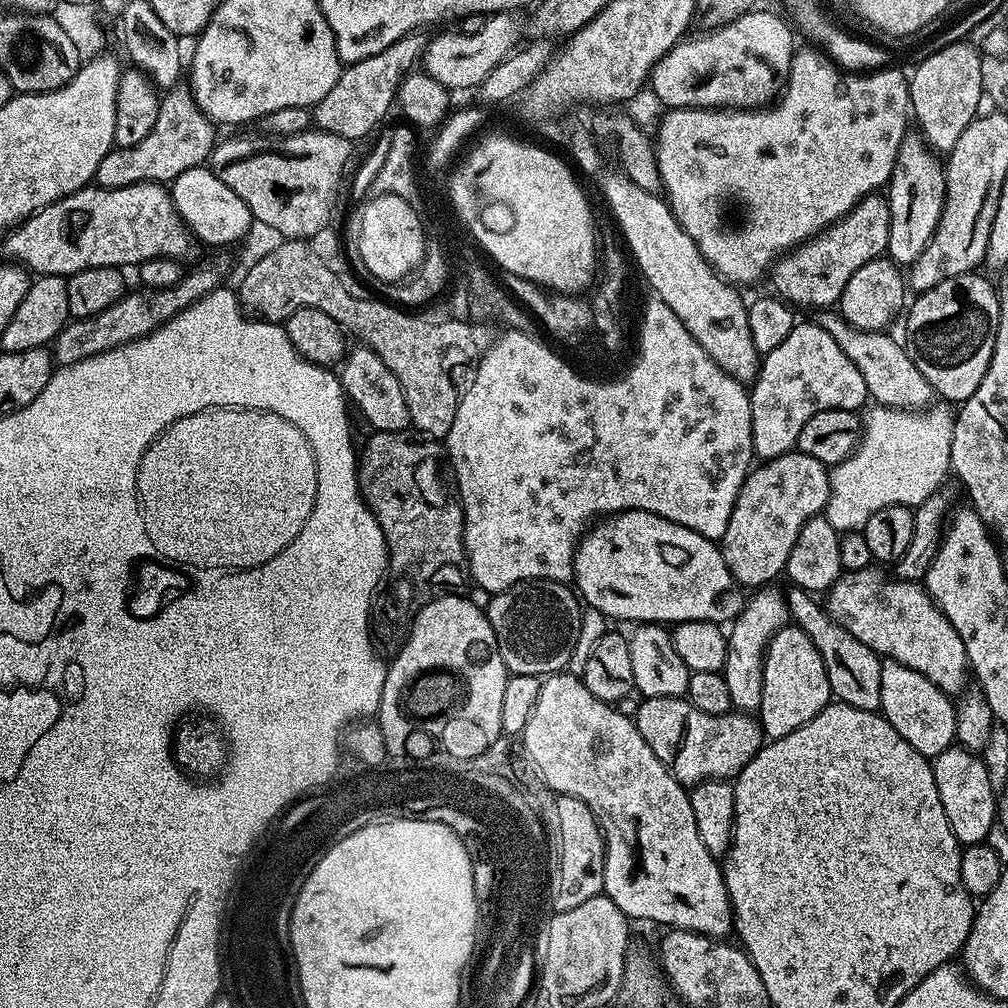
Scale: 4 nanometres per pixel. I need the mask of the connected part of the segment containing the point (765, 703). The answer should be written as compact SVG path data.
M795 626L778 630L778 634L768 643L768 651L764 653L764 674L762 676L762 706L758 719L764 735L768 740L777 740L810 722L833 699L830 690L830 678L826 678L826 666L822 662L822 654L810 642L810 638Z

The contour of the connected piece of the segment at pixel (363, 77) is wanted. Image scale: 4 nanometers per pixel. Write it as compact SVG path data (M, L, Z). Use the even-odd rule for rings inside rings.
M427 31L408 32L402 38L398 38L398 42L394 42L394 46L386 46L386 50L382 50L382 54L374 54L362 62L347 65L341 71L338 82L334 82L334 90L330 90L330 94L326 94L326 98L322 98L322 102L318 102L314 106L315 127L319 131L338 134L342 138L353 142L359 142L367 132L374 131L383 122L384 115L391 108L393 111L396 104L396 90L399 88L401 81L404 80L406 73L413 67L411 64L415 60L417 63L423 57L428 48L429 39L430 36Z

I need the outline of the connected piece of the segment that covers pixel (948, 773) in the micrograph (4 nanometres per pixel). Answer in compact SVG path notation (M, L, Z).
M953 746L942 750L931 765L938 798L942 798L942 810L946 810L946 822L950 822L956 841L962 846L985 843L998 820L998 793L990 786L983 759L969 748Z

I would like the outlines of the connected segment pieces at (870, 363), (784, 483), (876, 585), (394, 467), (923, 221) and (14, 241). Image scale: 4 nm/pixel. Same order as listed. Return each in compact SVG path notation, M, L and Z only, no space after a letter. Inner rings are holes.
M836 310L821 311L819 316L820 327L826 330L826 334L830 334L830 338L834 338L834 342L838 342L838 346L842 346L842 354L846 354L846 358L850 358L850 362L858 366L858 374L862 374L866 382L868 395L877 405L886 408L923 410L933 403L934 393L930 382L926 382L922 370L914 366L910 354L897 337L895 340L894 337L888 336L887 331L858 330L847 324Z
M793 450L772 460L765 460L759 466L749 471L744 484L740 487L740 493L734 502L734 510L730 514L730 523L726 525L726 534L718 541L720 553L730 574L737 584L748 590L771 585L775 581L772 579L789 567L800 528L806 526L810 518L823 513L830 494L829 469L822 462L818 462L818 458L810 458L810 454Z
M869 566L857 572L844 572L837 578L834 586L826 593L830 618L834 618L838 626L850 630L858 642L866 642L866 646L870 646L870 650L874 650L877 656L910 666L910 670L918 670L918 674L930 678L930 682L934 682L934 686L938 686L938 690L947 696L959 697L969 687L970 669L962 638L958 638L958 630L950 626L946 614L942 614L940 607L933 602L927 588L911 580L887 580L876 568L879 567Z
M373 431L371 435L368 449L358 460L360 492L375 512L378 526L382 526L388 550L396 552L396 556L388 556L389 564L396 560L396 568L408 572L408 576L420 580L420 584L443 584L446 590L456 590L456 564L460 564L460 555L464 553L464 510L450 488L448 493L440 477L441 445L424 438L411 440L404 432Z
M909 131L902 146L898 146L896 169L886 185L886 199L890 206L890 238L887 259L898 266L910 266L926 250L944 209L946 182L944 164L936 161L919 131Z
M142 182L121 188L101 188L89 186L38 210L29 220L24 220L17 228L3 237L4 252L9 261L15 262L36 276L70 277L75 272L98 266L110 266L121 270L127 264L139 266L150 258L174 258L183 261L184 255L194 245L194 237L182 222L172 201L171 191L164 184Z

